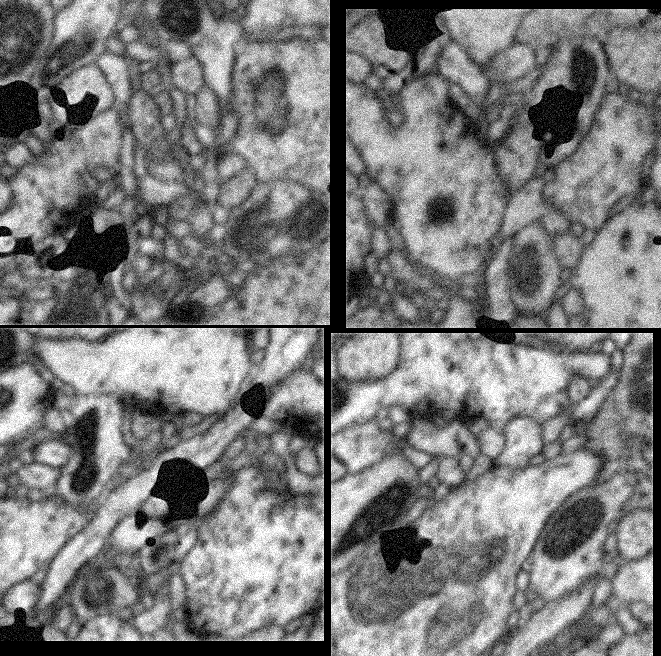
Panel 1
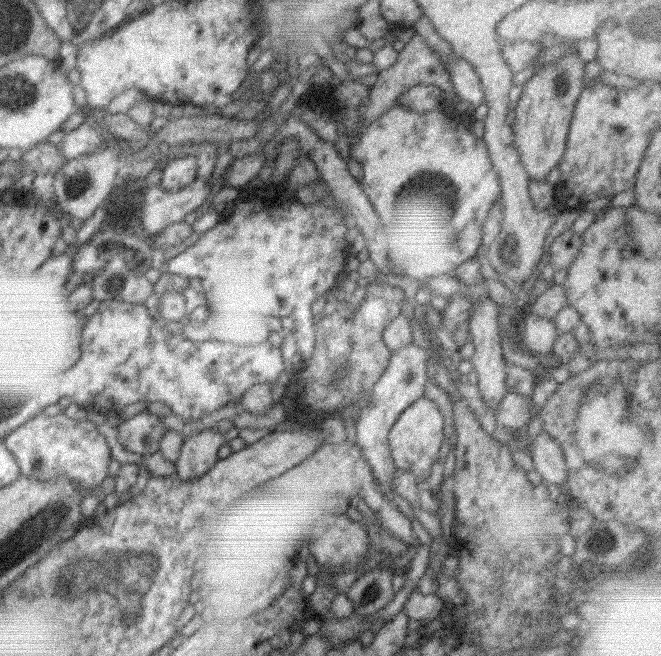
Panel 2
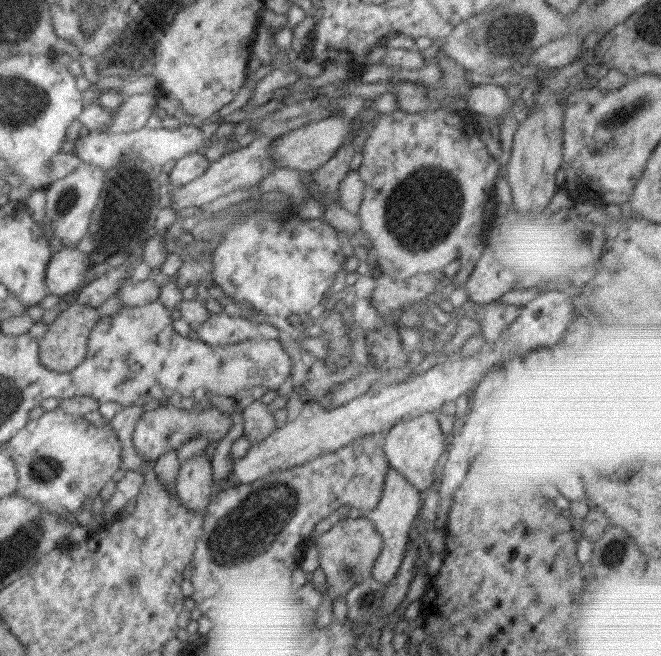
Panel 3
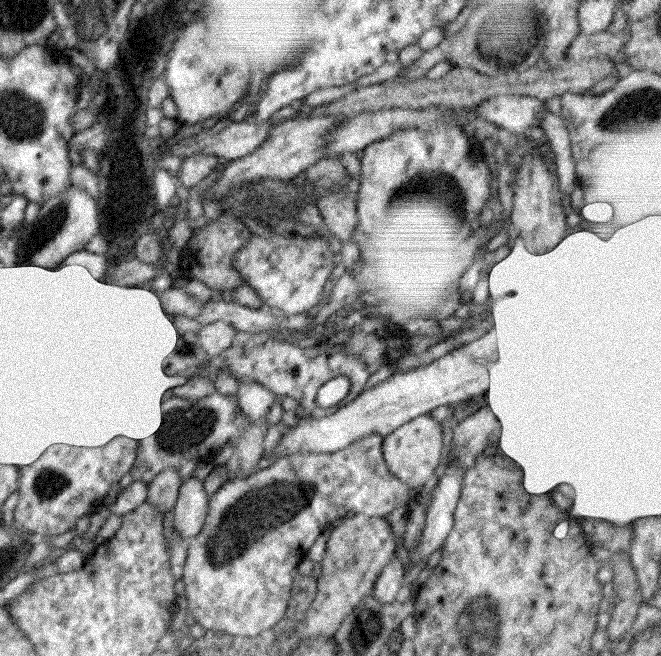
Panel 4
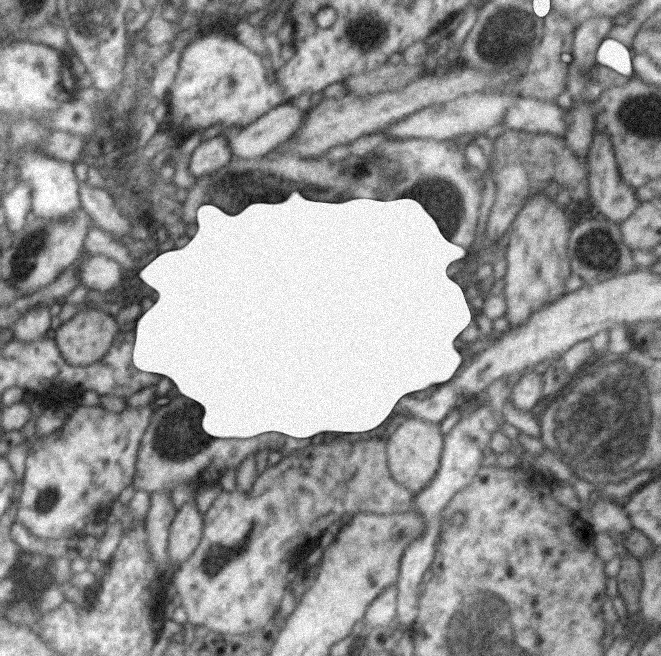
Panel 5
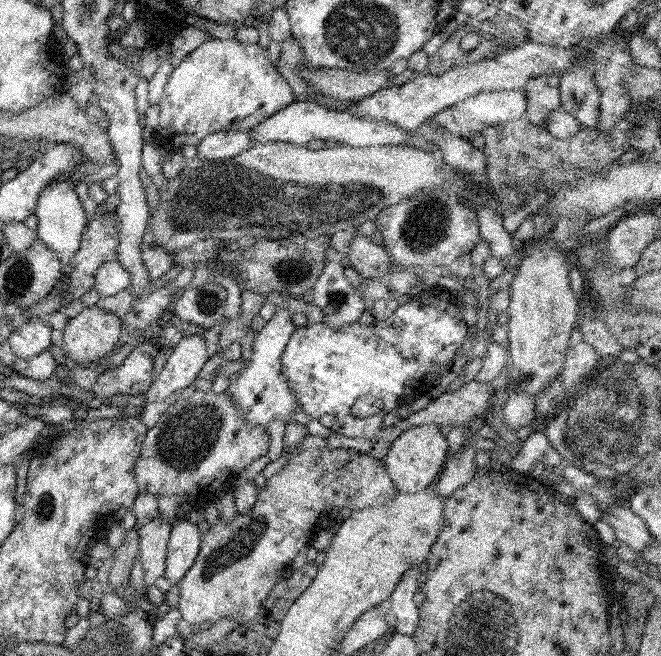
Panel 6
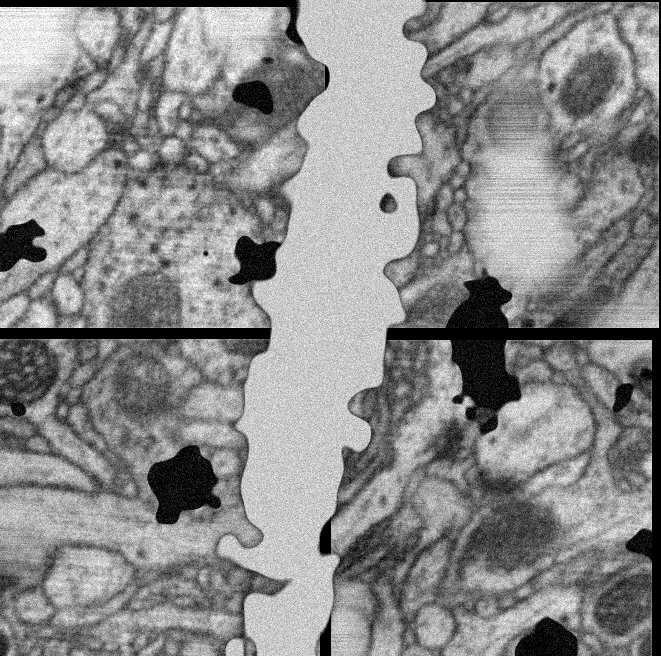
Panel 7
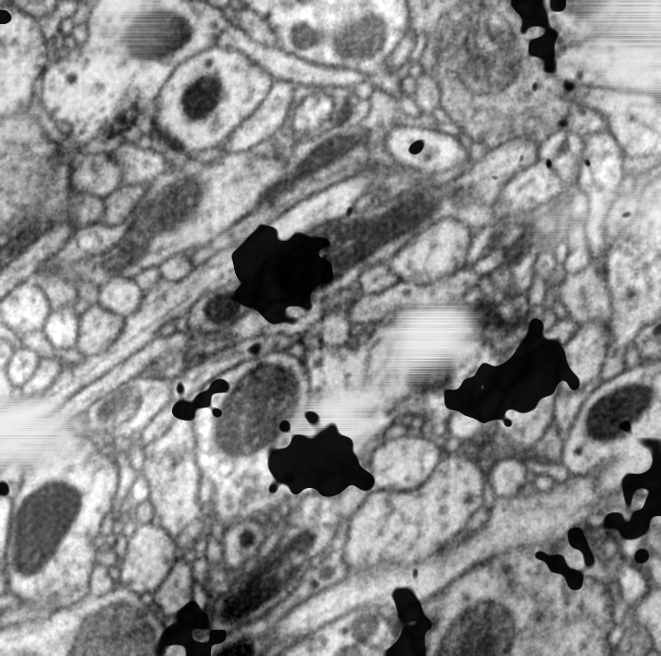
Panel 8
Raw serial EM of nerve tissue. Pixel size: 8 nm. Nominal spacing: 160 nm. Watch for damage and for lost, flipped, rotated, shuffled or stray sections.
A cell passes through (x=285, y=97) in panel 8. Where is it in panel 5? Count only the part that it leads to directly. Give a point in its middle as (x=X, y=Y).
(x=211, y=156)

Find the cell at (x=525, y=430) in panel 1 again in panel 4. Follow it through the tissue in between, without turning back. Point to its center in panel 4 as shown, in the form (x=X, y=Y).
(x=191, y=508)

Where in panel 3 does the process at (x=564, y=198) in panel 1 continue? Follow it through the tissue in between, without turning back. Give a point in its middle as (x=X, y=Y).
(x=608, y=137)

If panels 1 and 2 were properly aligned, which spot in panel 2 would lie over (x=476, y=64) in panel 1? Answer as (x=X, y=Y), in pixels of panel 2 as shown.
(x=461, y=56)

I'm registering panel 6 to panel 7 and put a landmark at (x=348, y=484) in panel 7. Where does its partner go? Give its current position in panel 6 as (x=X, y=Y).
(x=27, y=145)

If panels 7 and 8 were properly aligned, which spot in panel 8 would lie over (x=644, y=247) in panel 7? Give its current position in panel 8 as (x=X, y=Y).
(x=316, y=574)

